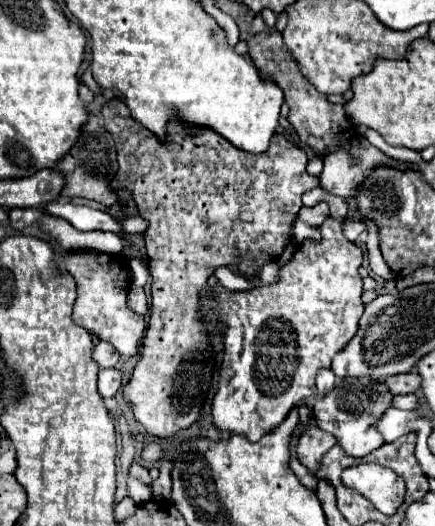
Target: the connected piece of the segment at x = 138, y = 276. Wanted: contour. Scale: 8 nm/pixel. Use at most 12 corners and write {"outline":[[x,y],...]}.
{"outline":[[125,253],[129,259],[133,283],[145,287],[149,269],[137,261],[135,255]]}

